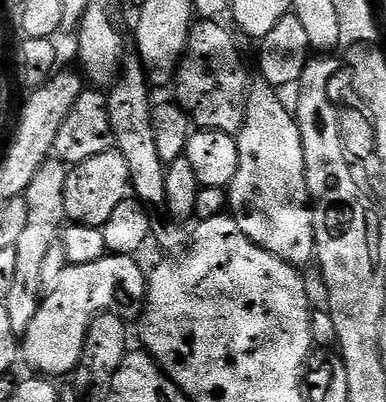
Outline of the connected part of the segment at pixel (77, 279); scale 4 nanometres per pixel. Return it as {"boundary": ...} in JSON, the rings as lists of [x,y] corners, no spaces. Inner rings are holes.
{"boundary":[[[106,255],[94,263],[65,266],[61,275],[58,276],[54,291],[42,297],[34,319],[30,319],[30,325],[22,334],[22,361],[32,368],[33,374],[43,375],[48,379],[67,378],[76,369],[82,353],[85,333],[92,318],[99,313],[111,313],[128,309],[131,305],[141,304],[146,292],[146,273],[145,270],[140,270],[140,265],[136,260],[137,258],[132,255]]]}

